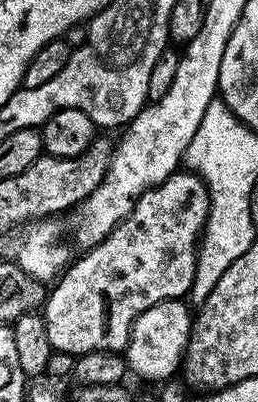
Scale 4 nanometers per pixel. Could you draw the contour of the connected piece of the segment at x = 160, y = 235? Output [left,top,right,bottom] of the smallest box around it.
[43,172,209,356]

